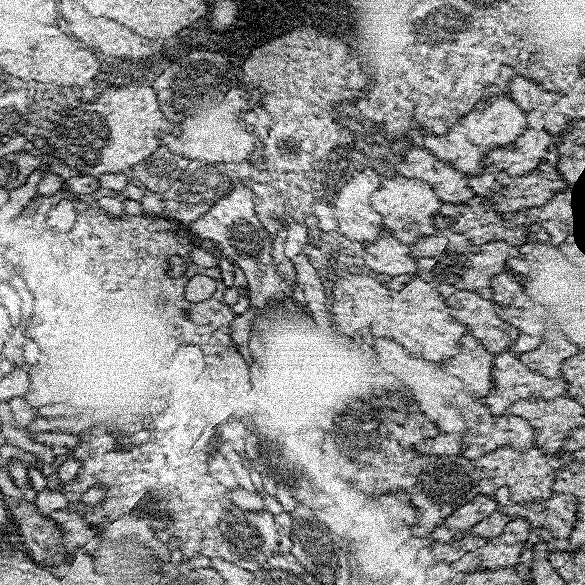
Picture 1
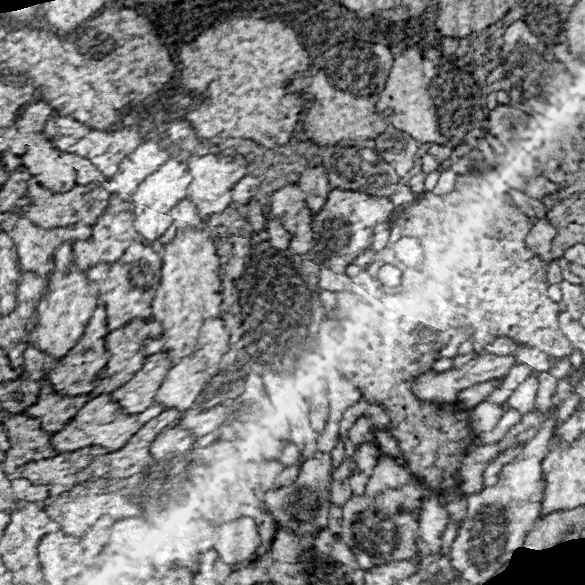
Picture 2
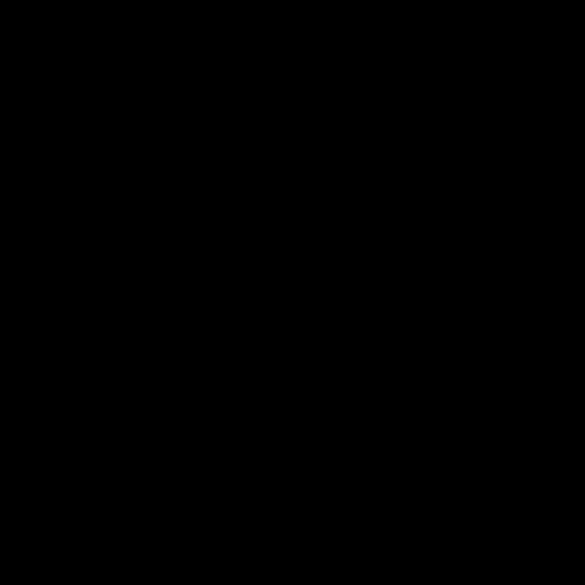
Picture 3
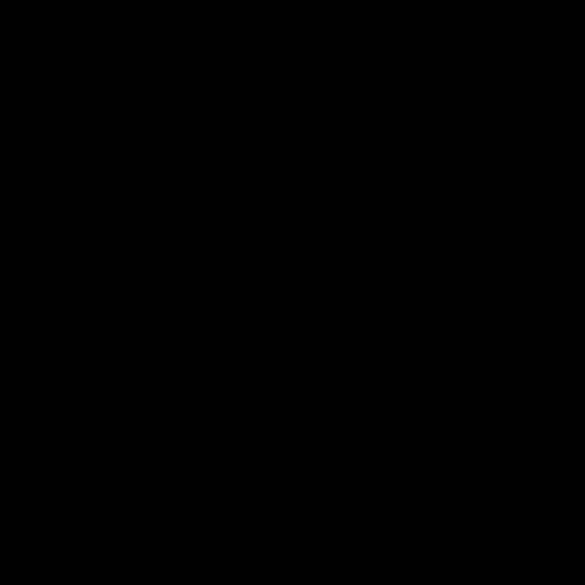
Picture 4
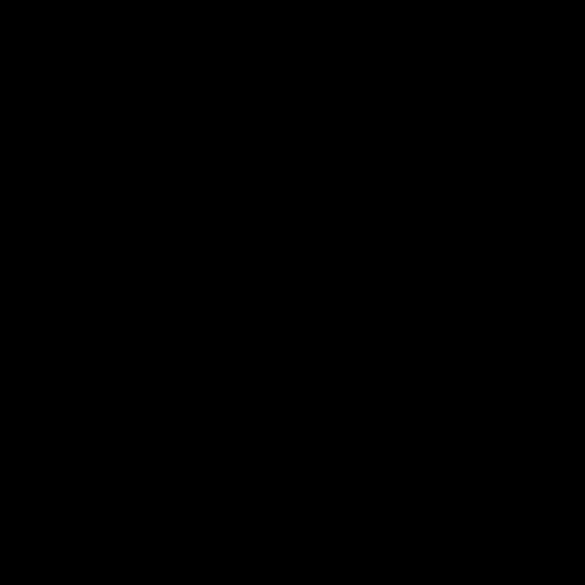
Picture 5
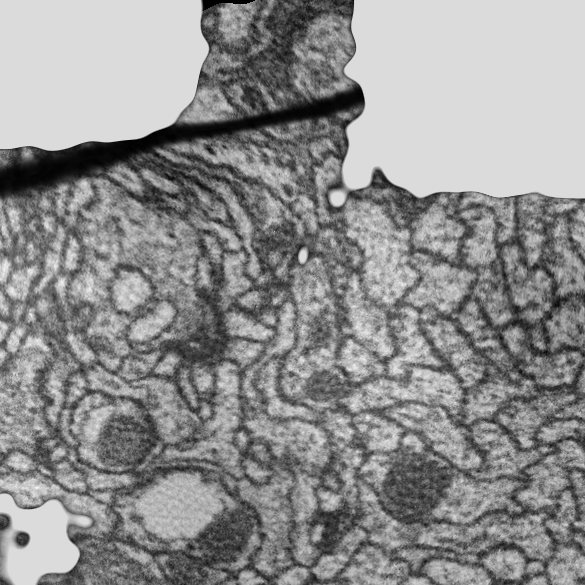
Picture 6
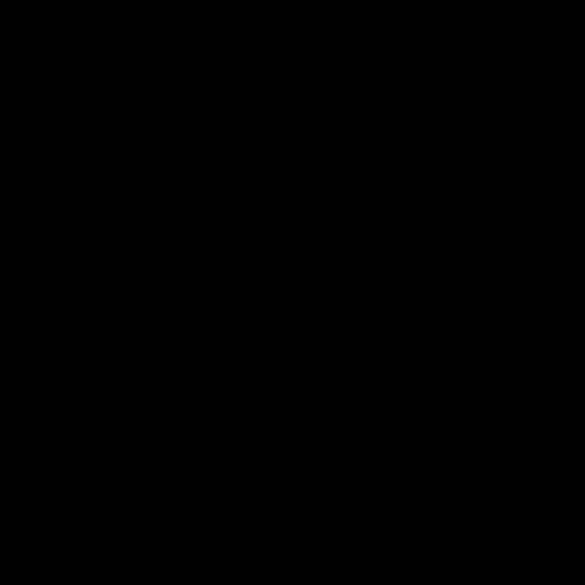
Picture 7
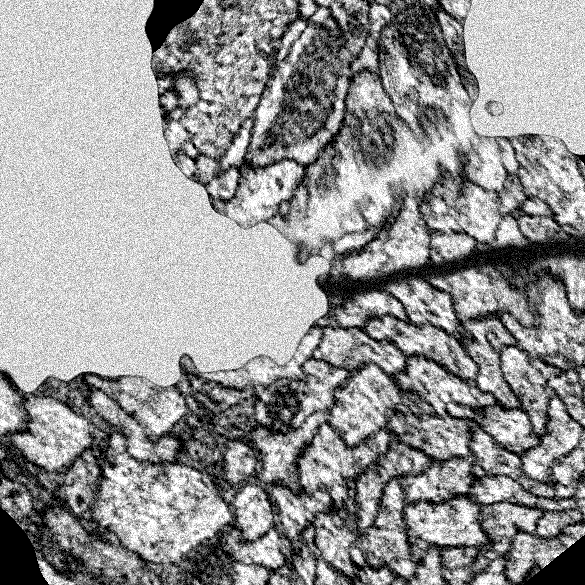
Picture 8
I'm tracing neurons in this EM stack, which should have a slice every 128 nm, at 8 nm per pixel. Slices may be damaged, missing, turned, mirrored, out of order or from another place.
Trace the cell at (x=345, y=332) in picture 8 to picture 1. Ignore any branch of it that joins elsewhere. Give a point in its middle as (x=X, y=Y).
(x=469, y=267)

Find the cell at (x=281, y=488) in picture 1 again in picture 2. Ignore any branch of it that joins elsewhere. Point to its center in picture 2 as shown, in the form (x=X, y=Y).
(x=339, y=491)

